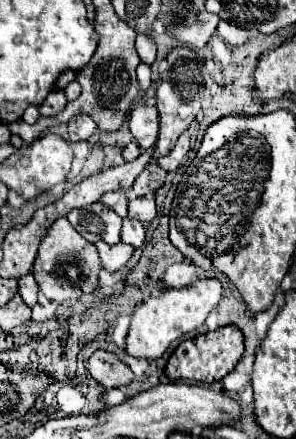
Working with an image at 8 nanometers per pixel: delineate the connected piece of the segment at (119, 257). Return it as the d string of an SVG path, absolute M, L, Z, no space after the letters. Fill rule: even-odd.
M98 241L96 247L98 247L100 259L102 259L102 267L106 271L118 271L118 269L122 269L130 261L130 257L134 253L134 247L126 245L126 243L108 245L104 241Z

